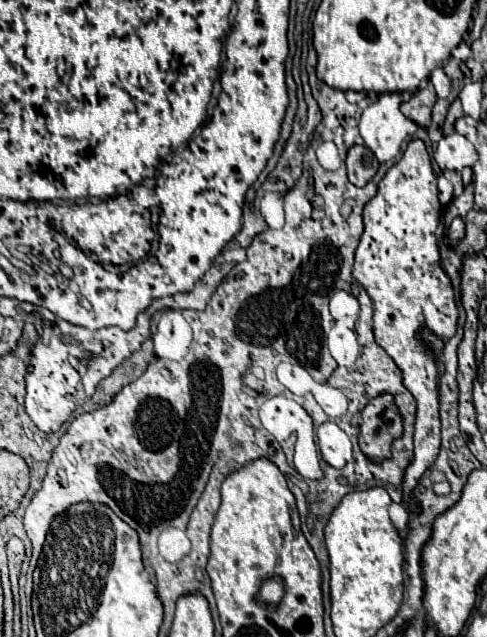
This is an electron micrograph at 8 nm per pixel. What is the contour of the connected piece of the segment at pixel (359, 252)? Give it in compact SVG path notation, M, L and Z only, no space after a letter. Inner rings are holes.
M420 139L410 141L406 153L402 159L388 169L384 179L378 185L378 193L374 199L370 199L364 207L364 233L360 239L360 245L356 249L356 259L352 267L354 279L366 289L366 293L372 299L374 305L374 339L376 343L394 359L394 363L402 371L402 383L404 387L414 395L416 399L416 431L414 431L414 461L408 465L404 475L404 497L408 499L412 489L418 485L418 479L422 473L436 461L438 447L440 447L440 395L438 395L438 379L442 371L438 369L438 359L434 349L424 343L420 337L420 327L426 327L432 335L440 337L442 341L448 341L456 335L458 327L458 305L454 297L454 287L450 277L446 275L442 267L440 247L436 239L436 229L440 225L440 201L438 201L438 187L436 187L436 175L432 169L430 155L426 151L426 145Z

